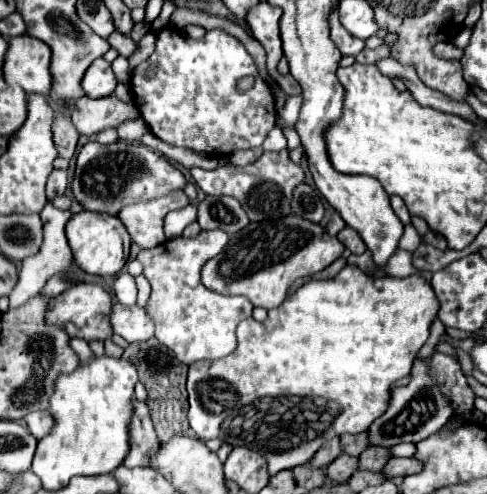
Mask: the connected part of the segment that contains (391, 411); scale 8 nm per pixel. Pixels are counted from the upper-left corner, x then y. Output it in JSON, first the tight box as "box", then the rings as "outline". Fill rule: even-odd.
{"box":[367,360,453,448],"outline":[[[415,360],[411,370],[411,382],[407,386],[399,386],[393,390],[389,408],[383,416],[379,416],[367,430],[369,434],[369,446],[383,446],[391,448],[401,442],[421,442],[429,438],[433,432],[441,430],[445,422],[453,416],[451,406],[447,404],[445,396],[435,388],[435,382],[429,378],[429,368],[425,366],[425,360]]]}

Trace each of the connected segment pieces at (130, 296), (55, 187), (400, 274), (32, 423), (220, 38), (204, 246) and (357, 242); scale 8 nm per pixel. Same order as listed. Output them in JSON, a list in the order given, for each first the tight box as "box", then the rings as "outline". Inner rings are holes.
[{"box":[113,270,137,306],"outline":[[[127,270],[119,272],[119,276],[113,282],[113,288],[115,288],[115,298],[119,304],[123,304],[123,306],[137,304],[137,286],[135,286],[133,276]]]},{"box":[47,170,69,200],"outline":[[[53,170],[47,180],[47,198],[51,200],[53,196],[61,196],[61,194],[65,194],[67,188],[69,188],[67,170]]]},{"box":[383,248,425,278],"outline":[[[401,248],[395,252],[395,256],[393,256],[393,260],[389,262],[389,266],[385,266],[383,270],[387,272],[387,276],[397,276],[397,278],[407,278],[407,276],[411,276],[411,274],[421,274],[421,276],[425,276],[425,272],[421,272],[421,270],[417,270],[417,268],[413,266],[411,254],[405,252],[405,250],[401,250]]]},{"box":[25,410,53,440],"outline":[[[43,410],[43,412],[29,412],[25,416],[25,422],[27,422],[27,428],[29,432],[41,440],[41,436],[45,436],[45,432],[49,432],[49,428],[53,426],[53,420],[49,420],[49,412]]]},{"box":[131,26,277,156],"outline":[[[165,26],[157,34],[157,48],[145,60],[131,78],[131,90],[135,98],[135,106],[139,108],[143,120],[147,122],[151,134],[155,134],[159,140],[169,142],[173,146],[189,148],[193,152],[203,154],[215,154],[215,156],[229,156],[233,150],[239,148],[255,148],[261,146],[267,132],[275,126],[277,110],[275,110],[275,98],[271,92],[271,86],[259,76],[257,64],[253,56],[245,50],[245,46],[225,30],[207,30],[203,38],[189,38],[183,36],[177,28]],[[151,64],[157,64],[155,76],[149,80],[147,70]],[[243,78],[255,78],[253,88],[241,92],[239,80]]]},{"box":[137,228,253,366],"outline":[[[219,228],[217,230],[201,230],[193,238],[185,238],[185,236],[171,238],[171,240],[165,240],[163,244],[159,244],[159,246],[155,246],[151,250],[141,250],[139,256],[137,256],[137,260],[143,264],[143,274],[145,274],[145,278],[151,284],[151,298],[147,302],[147,312],[155,320],[155,338],[161,344],[165,344],[167,348],[171,348],[175,352],[177,360],[183,362],[183,364],[187,364],[187,366],[191,362],[197,362],[197,360],[223,358],[229,352],[233,352],[237,348],[235,328],[237,328],[237,324],[241,320],[249,318],[251,312],[253,312],[253,304],[247,298],[241,298],[241,296],[223,296],[223,294],[217,294],[217,292],[205,288],[201,284],[199,272],[201,272],[203,264],[209,258],[217,256],[227,242],[229,242],[229,234],[221,232]]]},{"box":[337,226,367,254],"outline":[[[345,226],[339,234],[337,234],[337,238],[341,240],[341,244],[345,246],[345,248],[349,248],[353,254],[363,254],[367,248],[365,248],[365,242],[361,240],[361,236],[357,234],[357,230],[353,230],[353,228],[349,228],[349,226]]]}]

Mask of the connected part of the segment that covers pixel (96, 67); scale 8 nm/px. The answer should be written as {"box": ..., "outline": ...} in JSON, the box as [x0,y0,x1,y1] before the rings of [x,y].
{"box":[81,58,117,98],"outline":[[[97,58],[85,72],[81,86],[85,90],[85,96],[89,96],[89,98],[103,98],[103,96],[113,94],[117,80],[111,70],[111,64],[103,58]]]}

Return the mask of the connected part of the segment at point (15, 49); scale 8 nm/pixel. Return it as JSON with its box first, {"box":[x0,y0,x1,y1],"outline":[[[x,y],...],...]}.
{"box":[3,34,53,98],"outline":[[[27,34],[9,40],[3,74],[7,84],[47,98],[53,86],[51,48],[41,40],[31,40]]]}

